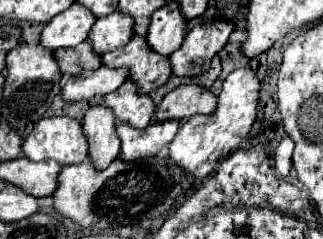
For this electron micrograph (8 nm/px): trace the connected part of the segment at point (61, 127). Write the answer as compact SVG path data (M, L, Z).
M71 117L41 119L25 139L23 155L33 161L55 159L61 165L81 163L89 155L83 123Z

